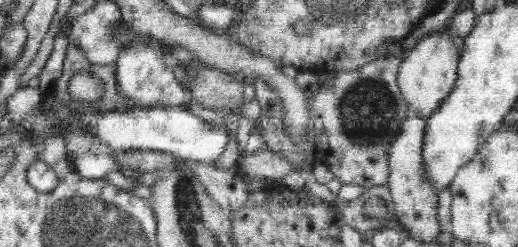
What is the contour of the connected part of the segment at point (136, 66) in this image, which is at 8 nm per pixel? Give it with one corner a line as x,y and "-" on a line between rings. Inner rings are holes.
135,42
130,46
123,47
115,62
117,69
117,85
119,93
137,107
181,107
187,108
189,94
187,90
178,83
174,75
174,68
187,63
189,51
182,47
174,50
163,50
159,43

